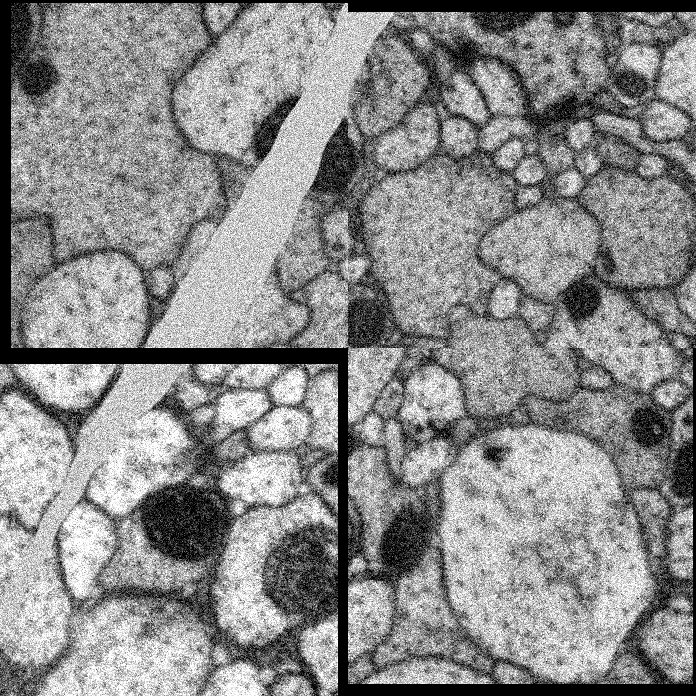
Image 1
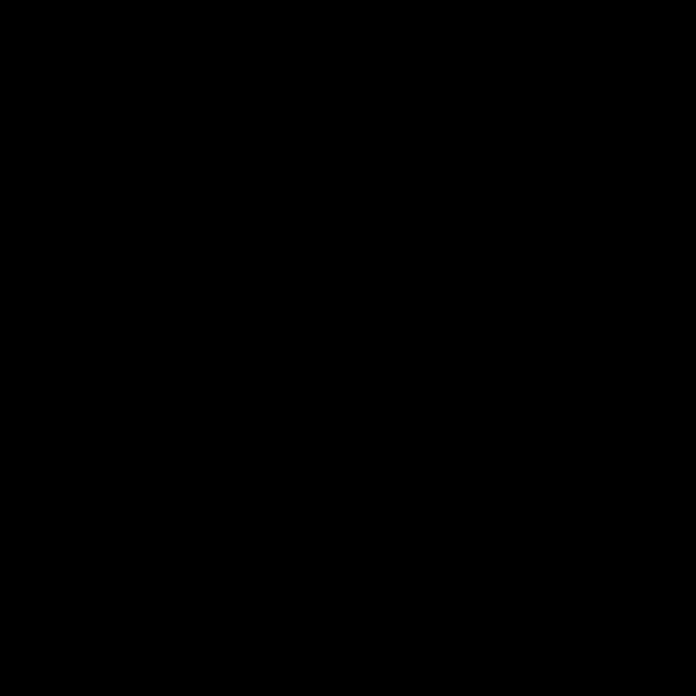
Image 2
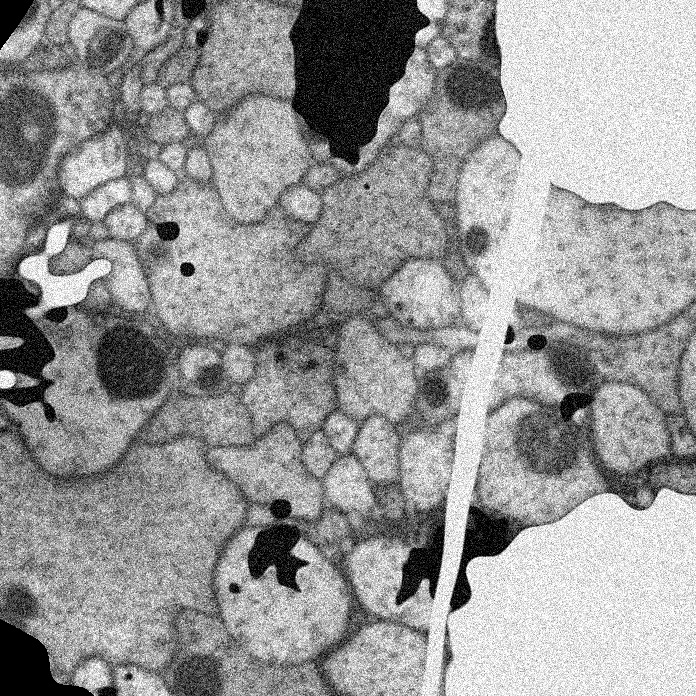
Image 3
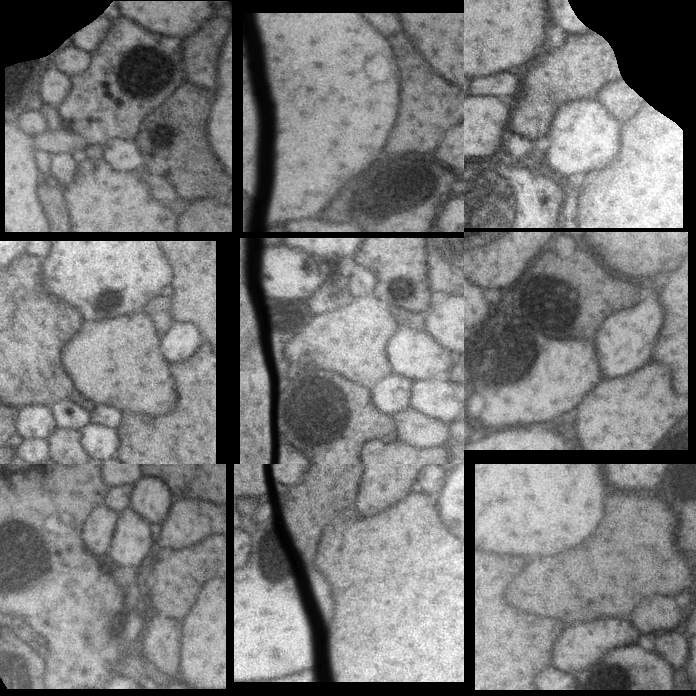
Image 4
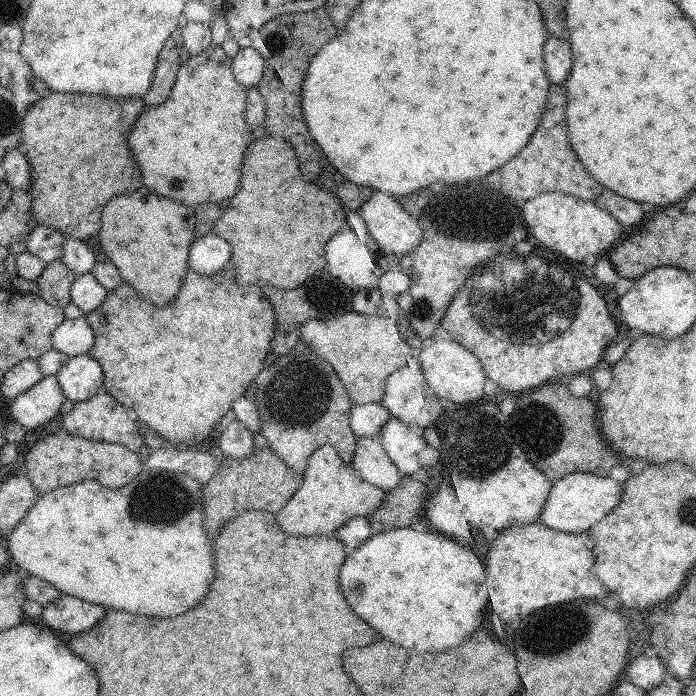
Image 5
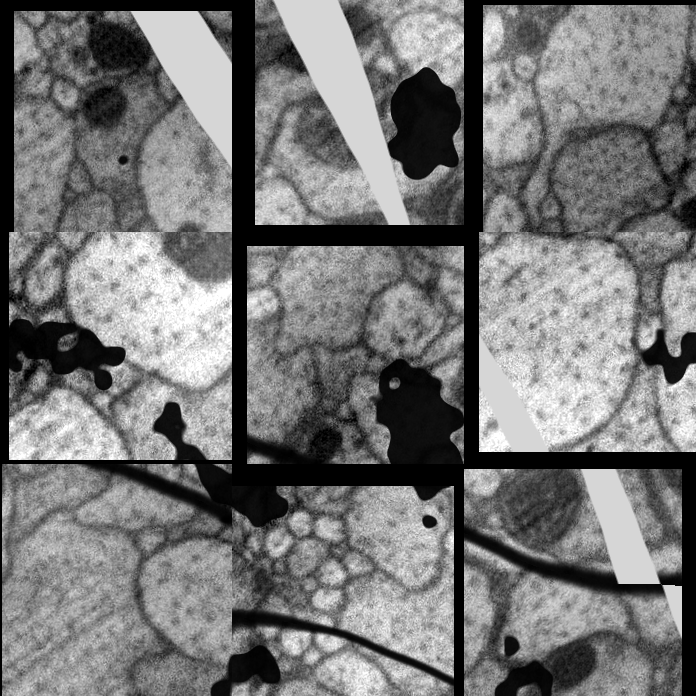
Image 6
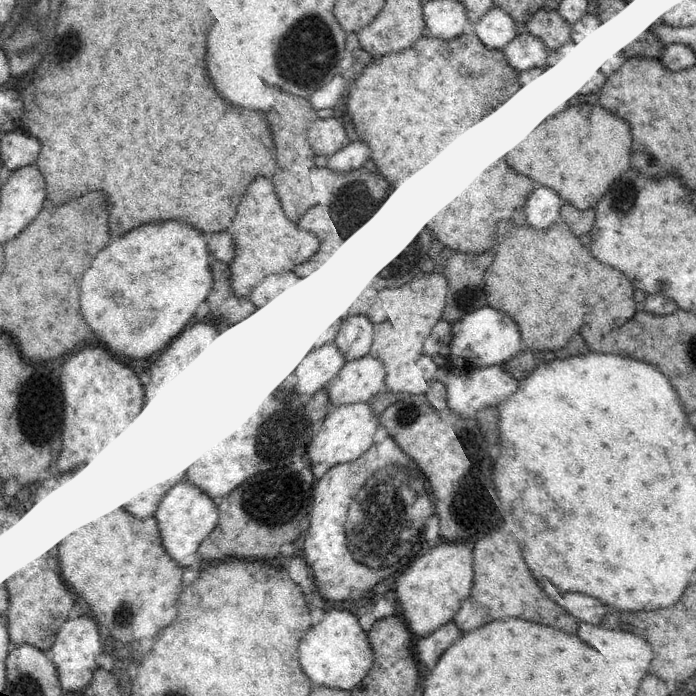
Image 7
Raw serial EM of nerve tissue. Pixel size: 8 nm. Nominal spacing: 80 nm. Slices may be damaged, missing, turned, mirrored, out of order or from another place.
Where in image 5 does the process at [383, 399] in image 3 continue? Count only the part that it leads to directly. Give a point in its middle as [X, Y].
[365, 349]

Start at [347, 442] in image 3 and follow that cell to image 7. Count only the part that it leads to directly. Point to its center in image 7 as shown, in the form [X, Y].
[354, 338]

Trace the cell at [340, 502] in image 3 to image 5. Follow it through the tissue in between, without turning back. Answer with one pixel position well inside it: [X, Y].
[401, 441]

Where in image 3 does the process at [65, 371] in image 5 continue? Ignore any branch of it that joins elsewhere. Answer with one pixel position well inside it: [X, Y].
[128, 223]

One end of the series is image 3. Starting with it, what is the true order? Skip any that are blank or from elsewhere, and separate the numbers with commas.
3, 6, 1, 7, 4, 5

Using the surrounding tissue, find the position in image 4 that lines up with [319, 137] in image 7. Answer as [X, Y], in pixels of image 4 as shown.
[301, 473]

